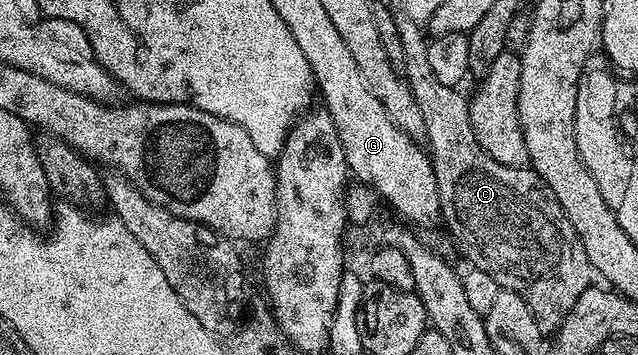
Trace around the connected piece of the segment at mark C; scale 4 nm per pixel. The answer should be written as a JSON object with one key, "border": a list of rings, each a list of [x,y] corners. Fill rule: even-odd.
{"border":[[[406,16],[397,18],[397,31],[402,41],[404,49],[405,67],[403,76],[410,86],[410,92],[414,94],[414,100],[420,105],[420,113],[424,117],[424,136],[425,142],[430,142],[428,145],[428,154],[434,165],[436,173],[436,189],[440,197],[440,219],[441,222],[446,222],[448,230],[454,234],[458,241],[459,247],[462,249],[463,255],[466,257],[469,266],[476,270],[483,270],[488,273],[504,291],[515,291],[520,297],[524,297],[524,301],[528,305],[528,309],[532,309],[532,313],[536,317],[536,325],[540,325],[543,336],[553,336],[554,332],[564,321],[564,317],[572,309],[572,305],[576,305],[576,297],[580,297],[580,293],[584,293],[584,289],[592,286],[592,268],[588,261],[588,253],[584,253],[584,245],[580,241],[580,237],[576,233],[576,229],[572,229],[572,221],[568,221],[568,217],[564,213],[564,209],[560,205],[560,201],[556,201],[556,197],[552,193],[552,189],[548,189],[548,185],[538,176],[533,167],[527,165],[524,167],[513,167],[512,165],[500,165],[500,161],[496,161],[492,157],[488,157],[488,153],[484,153],[484,149],[480,149],[480,145],[476,141],[476,133],[472,133],[472,121],[470,120],[470,101],[464,94],[461,95],[461,90],[458,87],[449,87],[444,85],[444,81],[439,81],[436,75],[432,73],[432,67],[428,63],[427,57],[427,38],[421,24],[413,22]]]}

